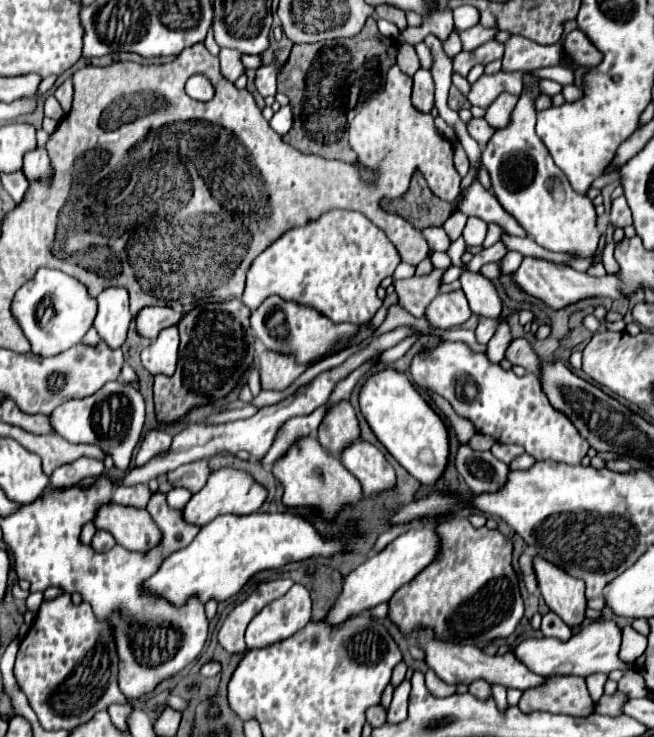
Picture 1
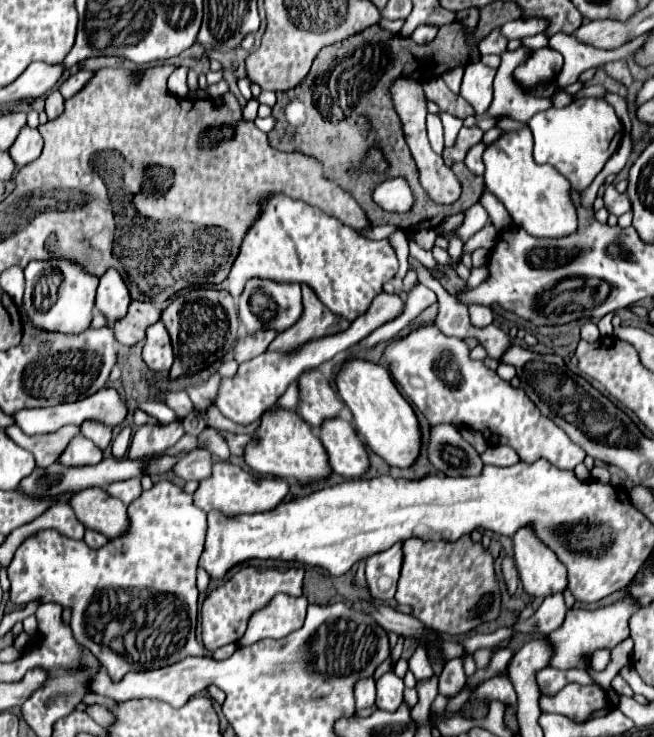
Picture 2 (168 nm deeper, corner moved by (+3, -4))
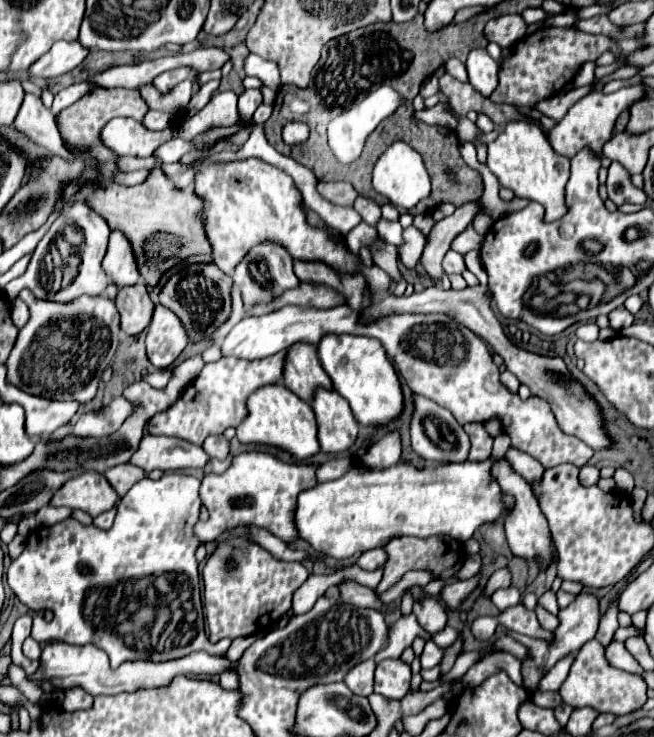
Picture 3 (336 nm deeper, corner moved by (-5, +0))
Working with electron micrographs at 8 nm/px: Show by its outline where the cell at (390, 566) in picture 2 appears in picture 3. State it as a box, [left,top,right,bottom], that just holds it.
[355,549,385,571]

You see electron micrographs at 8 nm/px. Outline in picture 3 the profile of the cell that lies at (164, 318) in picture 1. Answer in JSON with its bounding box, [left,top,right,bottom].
[115,283,155,335]

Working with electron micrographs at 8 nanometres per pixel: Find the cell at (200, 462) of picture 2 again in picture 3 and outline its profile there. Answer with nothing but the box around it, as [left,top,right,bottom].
[203,435,229,459]

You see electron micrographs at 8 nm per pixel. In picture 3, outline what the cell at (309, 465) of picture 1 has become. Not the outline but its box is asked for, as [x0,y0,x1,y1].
[237,383,321,459]

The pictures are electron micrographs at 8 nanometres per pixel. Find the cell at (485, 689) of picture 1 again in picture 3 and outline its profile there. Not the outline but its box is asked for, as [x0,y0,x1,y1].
[431,627,459,647]

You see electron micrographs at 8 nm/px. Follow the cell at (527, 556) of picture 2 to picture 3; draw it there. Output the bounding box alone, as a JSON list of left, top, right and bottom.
[491,457,553,563]

